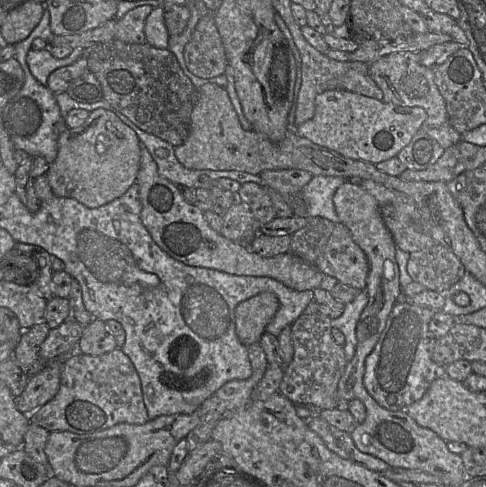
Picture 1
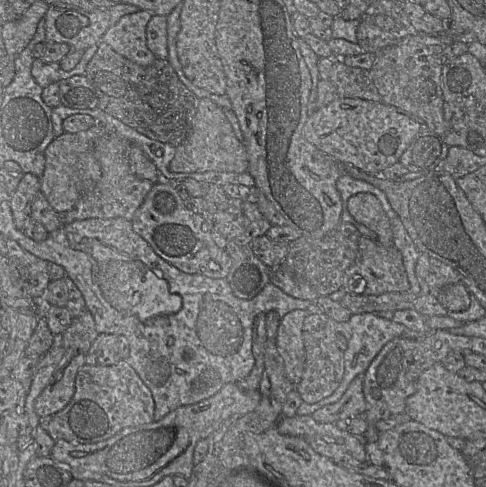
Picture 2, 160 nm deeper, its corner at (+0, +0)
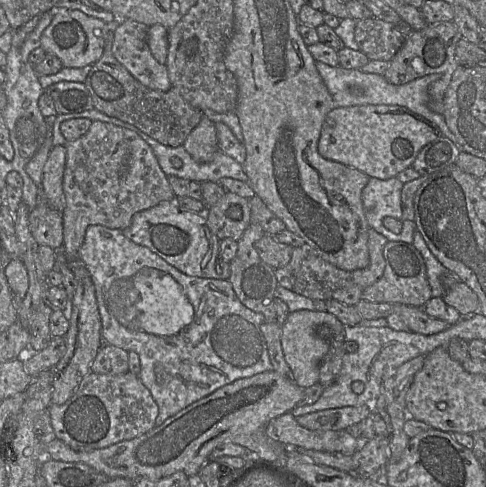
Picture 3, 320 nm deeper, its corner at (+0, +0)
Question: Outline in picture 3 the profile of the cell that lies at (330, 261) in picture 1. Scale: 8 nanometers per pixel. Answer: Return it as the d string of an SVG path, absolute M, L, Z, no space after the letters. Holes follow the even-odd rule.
M388 241L384 247L383 255L385 259L384 273L380 279L363 291L362 300L422 308L432 298L432 293L421 253L412 244Z

